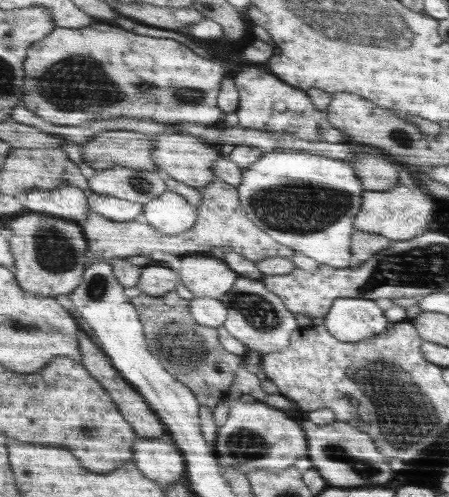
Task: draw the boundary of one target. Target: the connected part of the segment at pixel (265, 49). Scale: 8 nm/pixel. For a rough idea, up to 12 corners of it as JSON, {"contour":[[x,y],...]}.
{"contour":[[110,22],[56,27],[23,62],[23,106],[214,124],[224,76],[273,43],[206,59]]}

